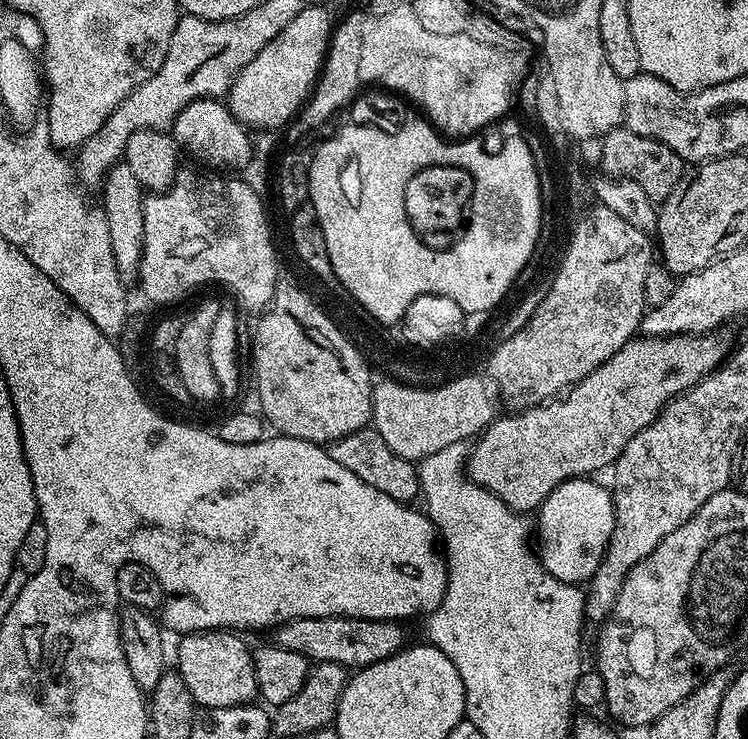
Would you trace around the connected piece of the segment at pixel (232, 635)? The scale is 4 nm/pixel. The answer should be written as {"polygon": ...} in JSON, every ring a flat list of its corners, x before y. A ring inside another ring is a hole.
{"polygon":[[209,630,179,637,174,668,201,709,251,705,257,699,253,649,240,636,232,630]]}

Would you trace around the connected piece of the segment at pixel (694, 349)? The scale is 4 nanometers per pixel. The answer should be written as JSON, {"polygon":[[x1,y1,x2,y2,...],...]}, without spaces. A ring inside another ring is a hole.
{"polygon":[[723,331,705,332,699,336,646,336,641,335,639,338,633,338,626,341,622,346,622,350,618,350,610,358,606,358,606,362,602,362,602,366,598,366,590,374,586,374,586,378,582,378,577,384,572,385,563,393,562,398,553,398,543,404,535,404,532,408,513,411,512,416,501,415,492,421,479,436,475,437,474,443,471,445,468,453,468,463,466,471,472,477,472,481,478,486,482,486,486,490,490,490,498,498,502,498,502,502,506,502,506,506,510,506,516,512,521,514,535,513,544,500,561,484,563,480,571,480,573,478,588,478,593,474,600,474,603,468,611,469,615,465,616,459,622,454,622,450,626,450,626,442,630,442,630,438,634,438,634,434,638,434,638,430,642,430,646,426,650,426,650,422,654,422,663,408,671,402,676,396,680,396,686,390,690,390,695,384,711,376,730,355,730,344,728,348,728,340,724,337]]}

